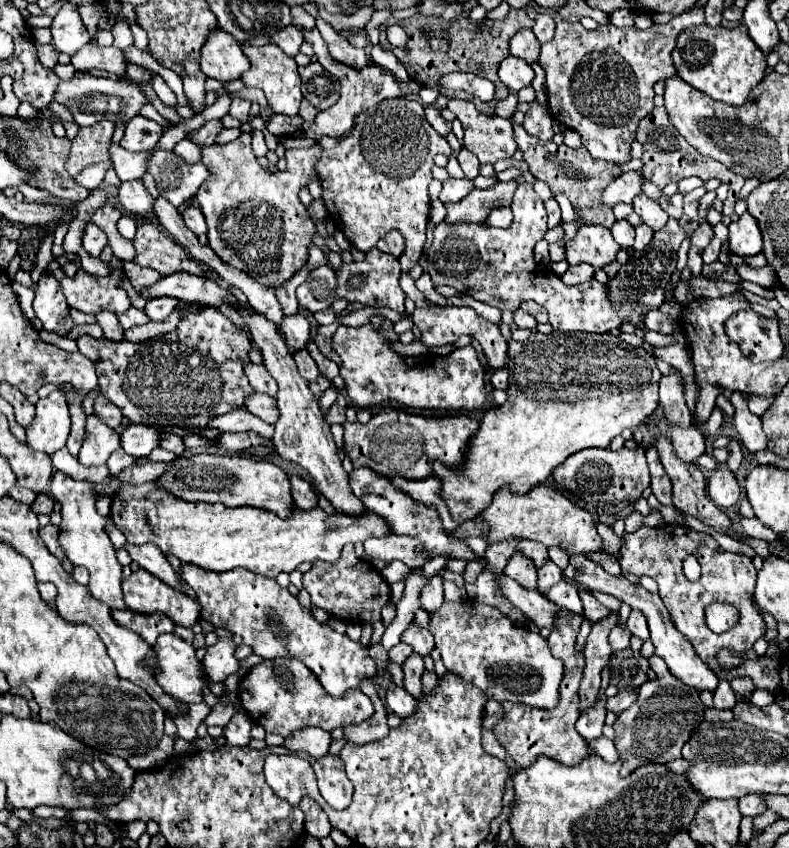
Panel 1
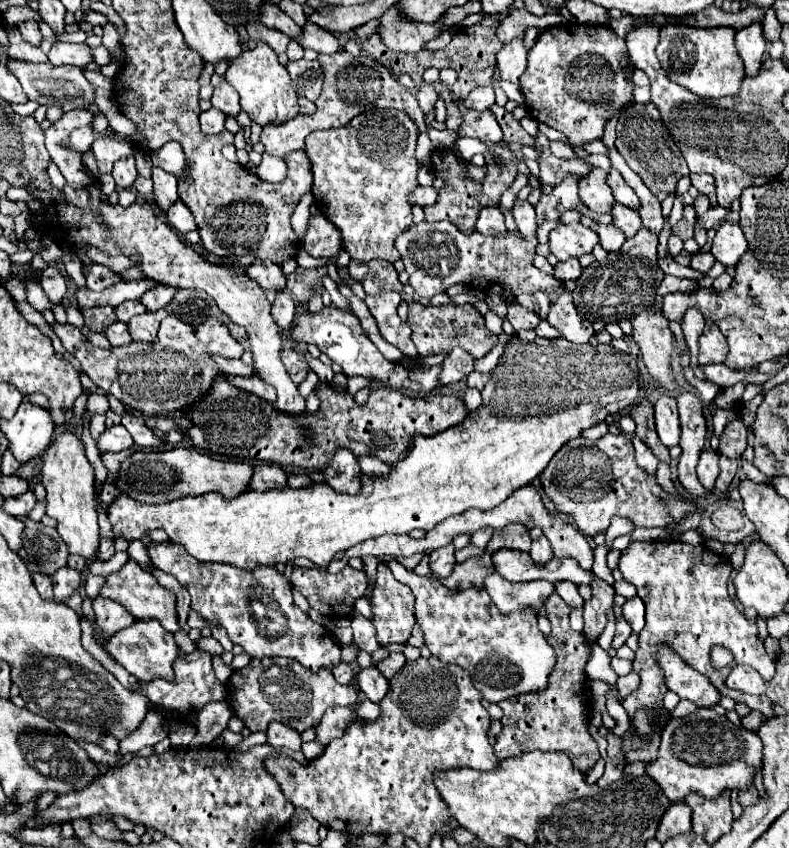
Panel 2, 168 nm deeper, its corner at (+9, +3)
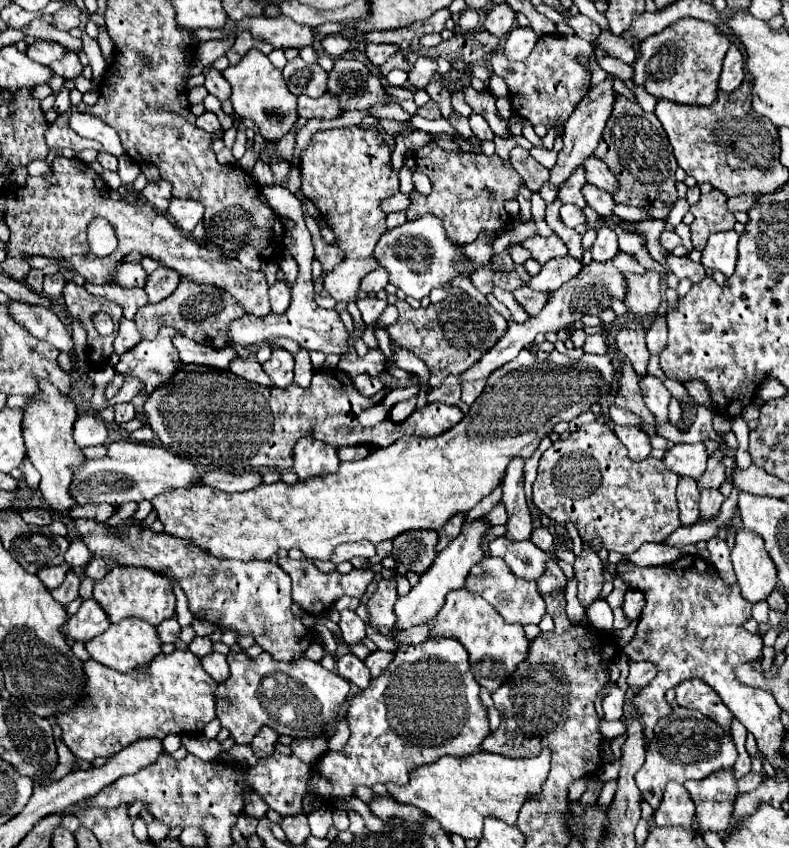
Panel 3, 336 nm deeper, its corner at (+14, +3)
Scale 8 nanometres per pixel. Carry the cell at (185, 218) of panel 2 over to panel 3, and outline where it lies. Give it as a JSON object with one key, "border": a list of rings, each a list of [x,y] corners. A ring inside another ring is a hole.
{"border":[[[170,199],[170,207],[168,207],[168,215],[172,217],[172,221],[184,231],[190,233],[196,223],[202,219],[204,215],[204,207],[198,201],[192,199]]]}

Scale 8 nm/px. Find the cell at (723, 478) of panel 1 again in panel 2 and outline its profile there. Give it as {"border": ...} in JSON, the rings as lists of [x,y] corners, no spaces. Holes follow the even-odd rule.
{"border":[[[703,451],[701,459],[697,463],[697,477],[701,481],[701,485],[707,491],[713,491],[713,485],[719,477],[719,455],[715,451]]]}

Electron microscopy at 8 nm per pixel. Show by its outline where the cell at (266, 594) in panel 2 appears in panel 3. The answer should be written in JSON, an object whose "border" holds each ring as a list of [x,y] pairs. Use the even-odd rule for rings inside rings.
{"border":[[[74,519],[74,527],[92,555],[100,555],[122,567],[146,567],[176,579],[196,619],[206,619],[240,635],[252,635],[256,643],[278,661],[302,657],[308,645],[314,643],[314,631],[306,629],[290,611],[292,579],[272,561],[220,561],[220,557],[196,549],[190,541],[164,531],[154,533],[134,521],[106,525],[96,519]]]}

